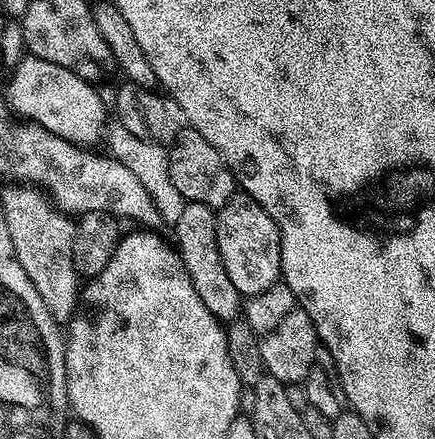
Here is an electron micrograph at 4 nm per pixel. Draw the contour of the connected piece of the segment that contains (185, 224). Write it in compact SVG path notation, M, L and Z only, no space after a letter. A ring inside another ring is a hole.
M187 202L183 206L183 212L179 214L177 223L172 225L171 232L177 235L177 254L191 278L191 286L195 286L195 294L203 298L203 306L207 306L214 318L222 322L238 319L243 308L243 297L235 290L235 286L231 286L227 270L223 270L223 258L217 245L216 211L203 202Z

